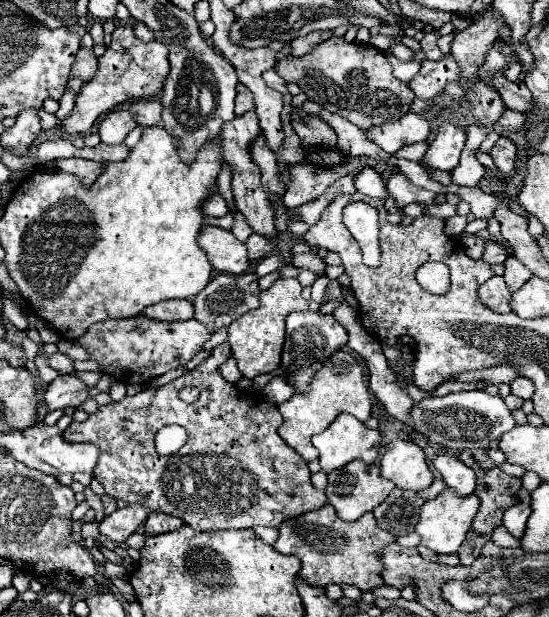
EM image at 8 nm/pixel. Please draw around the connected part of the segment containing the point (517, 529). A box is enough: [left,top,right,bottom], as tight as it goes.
[504,502,530,538]

